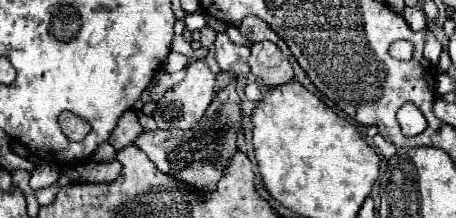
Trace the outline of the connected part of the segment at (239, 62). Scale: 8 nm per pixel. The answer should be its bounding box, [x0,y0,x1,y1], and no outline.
[214,33,250,73]

